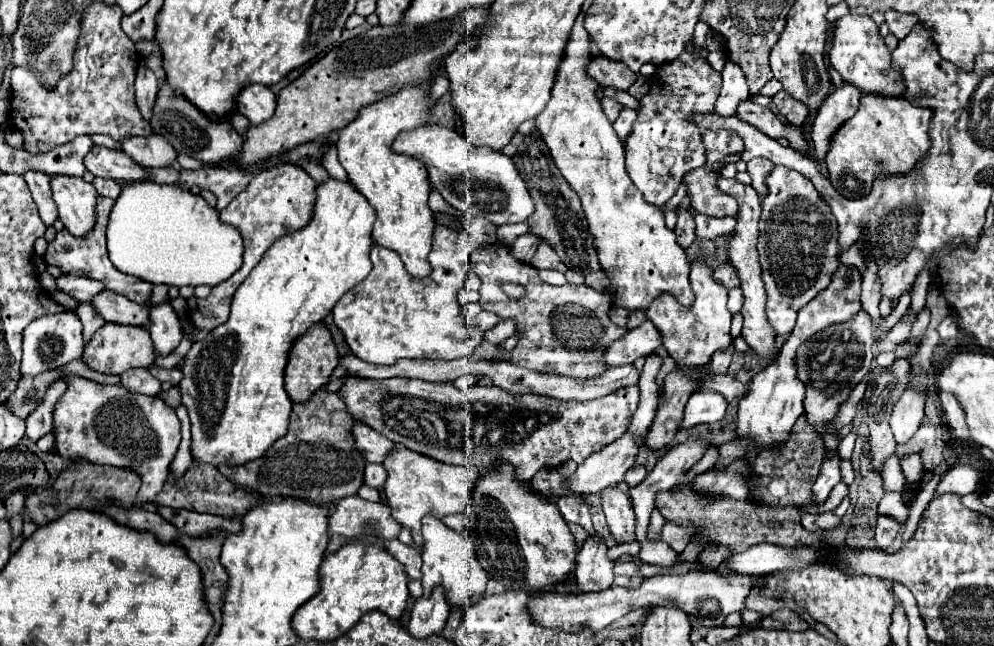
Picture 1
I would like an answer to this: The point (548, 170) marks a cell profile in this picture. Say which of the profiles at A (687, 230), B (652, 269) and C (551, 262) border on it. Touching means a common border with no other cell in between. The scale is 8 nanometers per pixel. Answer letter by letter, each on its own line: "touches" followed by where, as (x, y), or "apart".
A: apart
B: touches (574, 192)
C: touches (555, 253)

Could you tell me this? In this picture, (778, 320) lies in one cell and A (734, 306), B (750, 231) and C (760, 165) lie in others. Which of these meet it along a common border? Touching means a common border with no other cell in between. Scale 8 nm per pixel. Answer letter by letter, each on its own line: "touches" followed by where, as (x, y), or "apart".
A: apart
B: touches (761, 272)
C: touches (766, 182)

